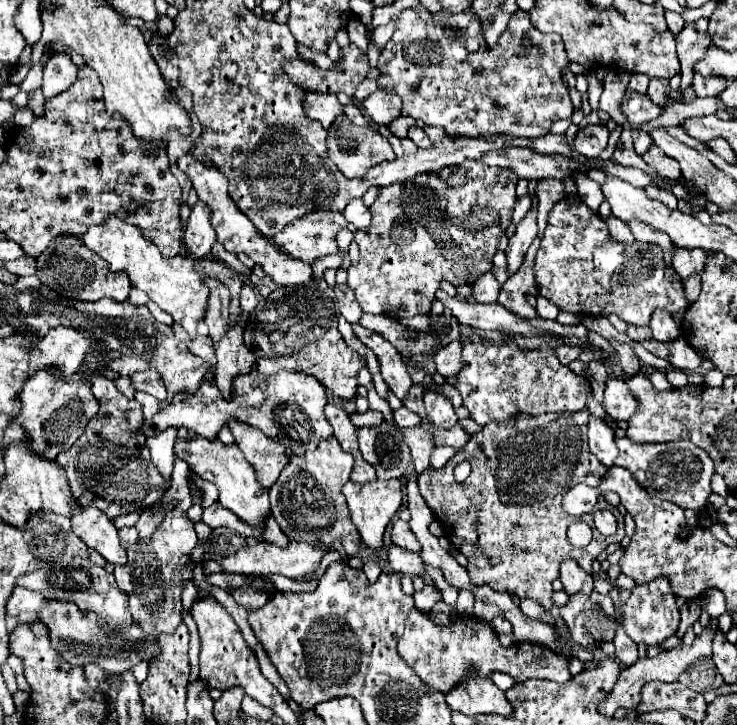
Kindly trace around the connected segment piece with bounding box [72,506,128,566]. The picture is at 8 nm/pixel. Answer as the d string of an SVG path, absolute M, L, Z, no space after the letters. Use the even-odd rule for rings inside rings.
M84 508L72 516L72 530L74 534L92 550L102 554L110 564L126 566L126 550L118 540L118 530L114 522L108 520L98 508Z

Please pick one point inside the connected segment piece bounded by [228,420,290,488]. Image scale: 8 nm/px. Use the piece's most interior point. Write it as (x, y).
(269, 459)

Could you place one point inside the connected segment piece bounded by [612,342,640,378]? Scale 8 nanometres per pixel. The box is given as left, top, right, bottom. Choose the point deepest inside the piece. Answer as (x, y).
(630, 365)

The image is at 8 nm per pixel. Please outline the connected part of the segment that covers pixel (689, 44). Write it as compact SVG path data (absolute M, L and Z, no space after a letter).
M692 30L692 36L684 36L678 34L676 36L676 48L678 48L678 58L680 58L680 66L682 66L682 84L678 88L678 92L682 94L688 86L692 86L692 78L694 78L694 62L700 60L704 56L704 52L708 50L710 44L710 36L708 34L700 34L696 30Z

